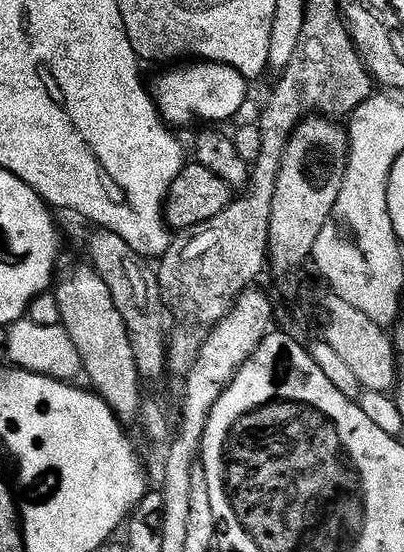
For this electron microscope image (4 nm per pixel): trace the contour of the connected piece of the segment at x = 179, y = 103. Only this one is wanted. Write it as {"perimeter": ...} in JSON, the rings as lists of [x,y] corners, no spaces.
{"perimeter":[[[193,61],[190,62],[188,65],[190,65],[190,67],[179,67],[183,65],[174,66],[177,67],[174,69],[174,71],[169,71],[166,73],[166,75],[159,76],[158,79],[154,81],[153,85],[151,83],[152,101],[156,105],[158,113],[161,115],[161,118],[165,120],[166,124],[168,124],[168,126],[173,129],[178,129],[177,127],[185,127],[188,125],[188,123],[197,123],[197,122],[205,123],[201,125],[225,125],[221,123],[227,122],[228,119],[235,118],[236,115],[240,113],[241,106],[243,106],[245,103],[245,98],[247,98],[249,95],[250,84],[247,82],[246,78],[242,76],[240,72],[235,70],[233,67],[229,67],[227,64]]]}

